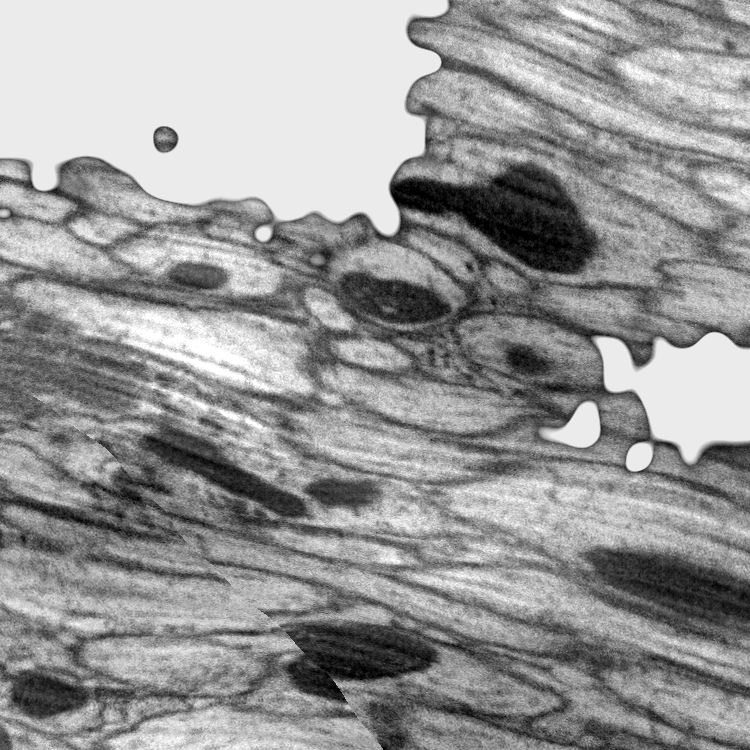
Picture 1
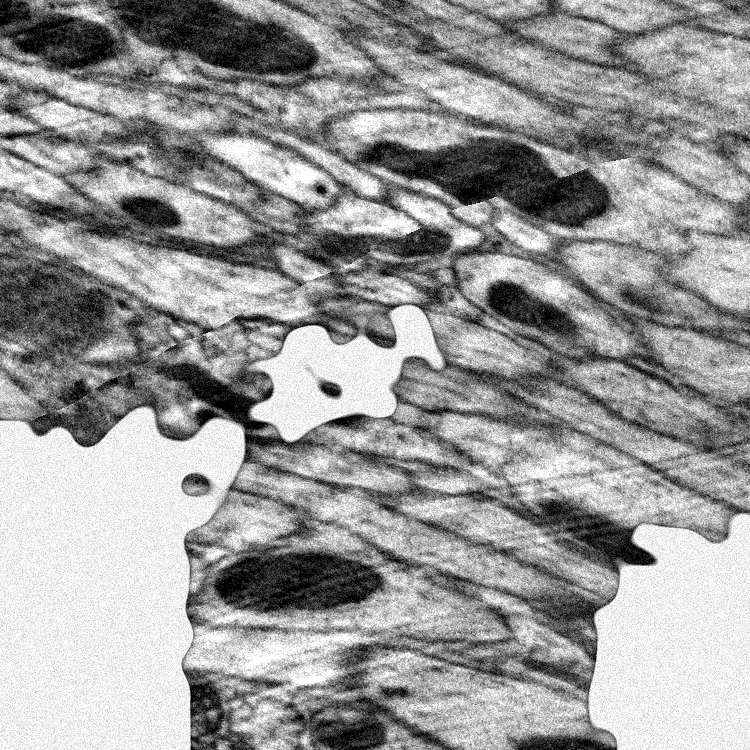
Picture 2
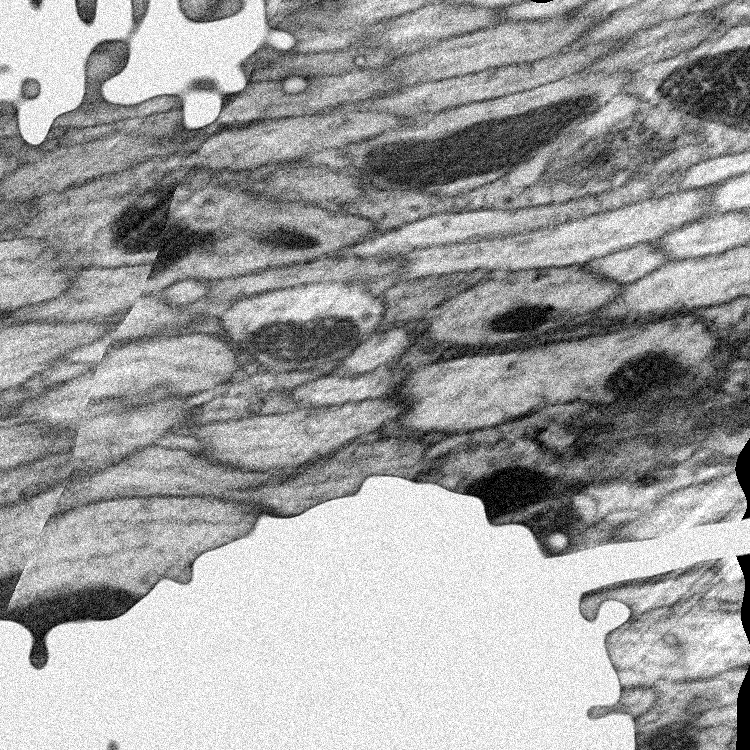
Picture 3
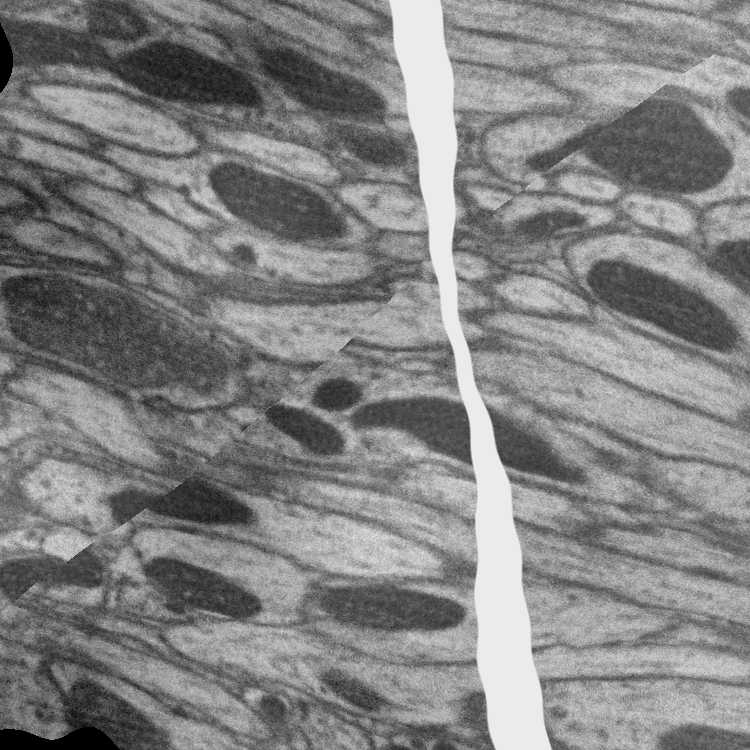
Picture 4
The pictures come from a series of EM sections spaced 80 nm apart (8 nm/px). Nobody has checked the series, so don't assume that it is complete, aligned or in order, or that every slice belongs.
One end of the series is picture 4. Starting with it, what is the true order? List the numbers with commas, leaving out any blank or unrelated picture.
4, 2, 1, 3

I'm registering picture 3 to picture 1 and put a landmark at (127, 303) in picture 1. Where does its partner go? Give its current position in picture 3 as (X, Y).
(575, 350)

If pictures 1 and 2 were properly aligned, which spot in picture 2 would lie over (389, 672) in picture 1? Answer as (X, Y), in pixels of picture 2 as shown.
(324, 606)

